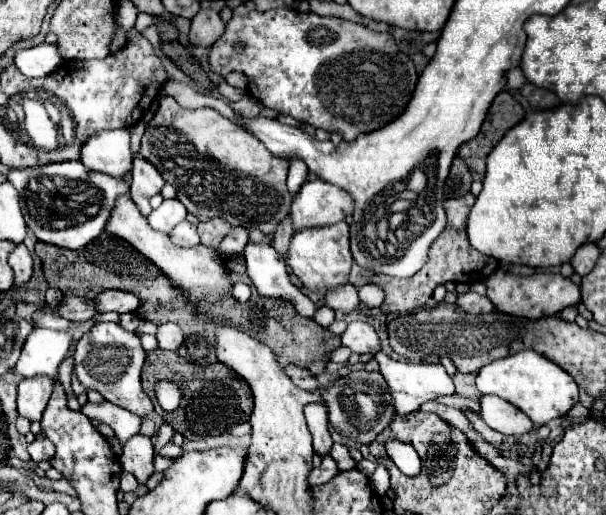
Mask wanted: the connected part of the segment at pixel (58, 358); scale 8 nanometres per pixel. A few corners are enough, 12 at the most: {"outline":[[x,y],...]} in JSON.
{"outline":[[34,328],[16,374],[58,378],[74,344],[72,328]]}

